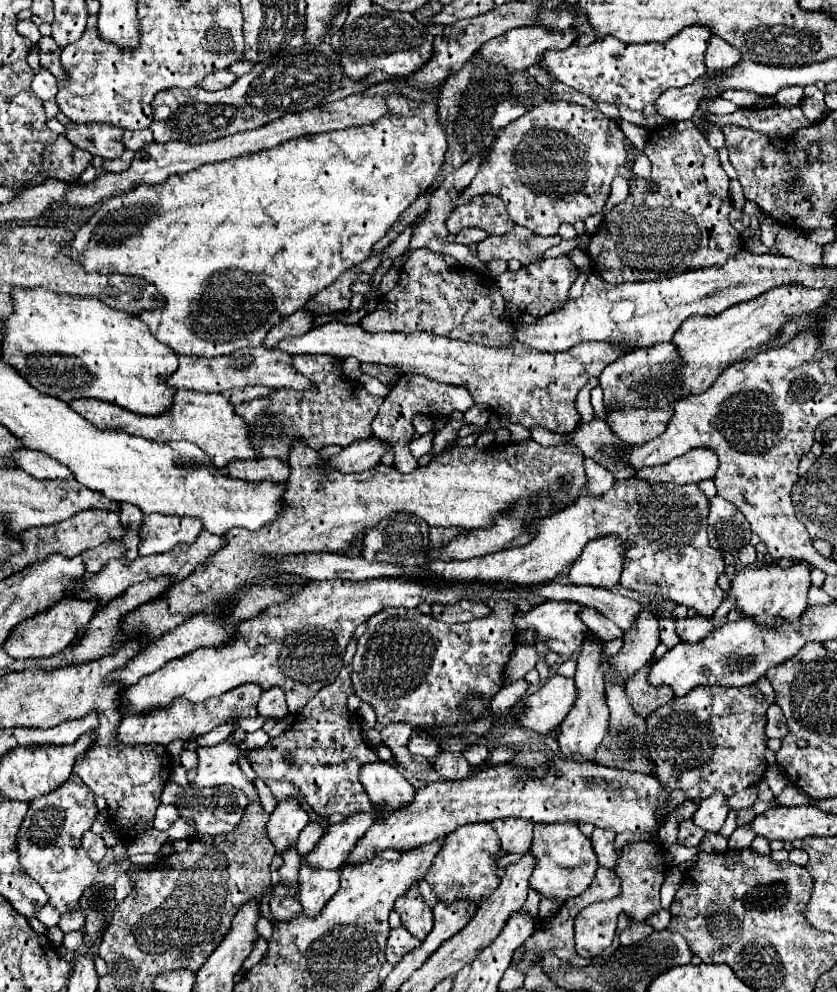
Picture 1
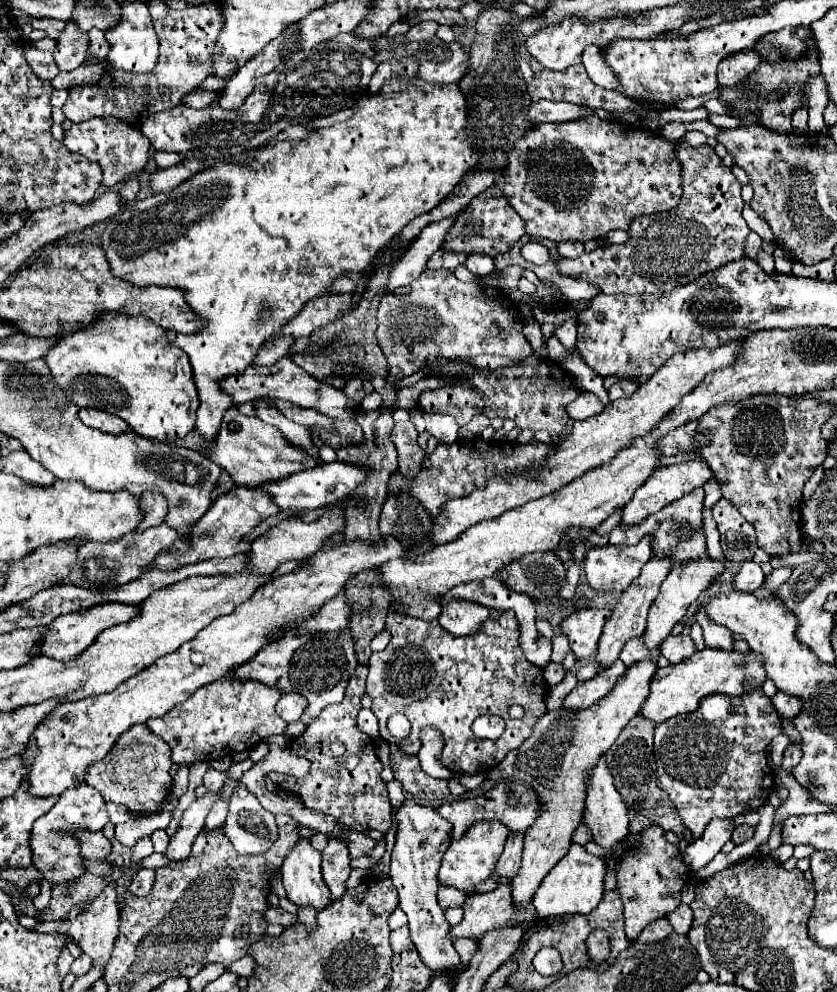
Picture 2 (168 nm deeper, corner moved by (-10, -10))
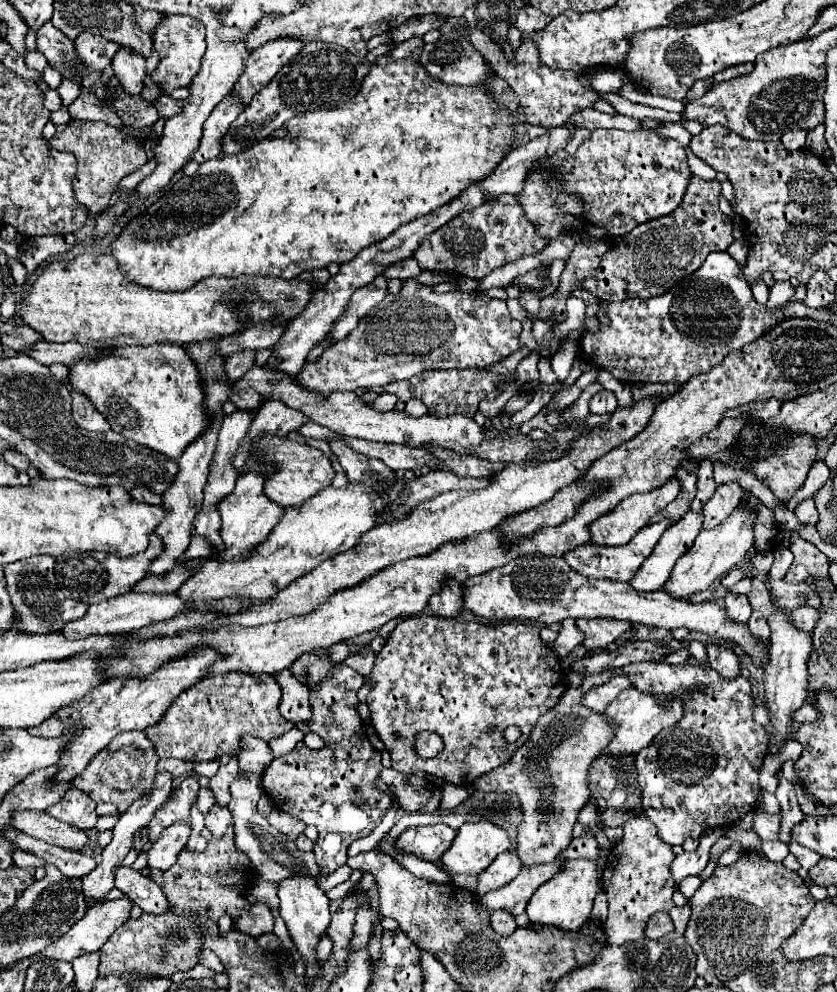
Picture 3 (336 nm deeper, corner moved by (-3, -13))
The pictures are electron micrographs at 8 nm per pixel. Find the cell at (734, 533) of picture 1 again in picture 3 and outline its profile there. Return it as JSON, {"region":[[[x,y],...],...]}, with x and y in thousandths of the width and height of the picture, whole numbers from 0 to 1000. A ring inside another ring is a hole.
{"region":[[[881,486],[857,490],[852,502],[840,510],[840,518],[842,518],[840,532],[847,534],[859,530],[883,510],[885,500],[888,500],[888,492]]]}

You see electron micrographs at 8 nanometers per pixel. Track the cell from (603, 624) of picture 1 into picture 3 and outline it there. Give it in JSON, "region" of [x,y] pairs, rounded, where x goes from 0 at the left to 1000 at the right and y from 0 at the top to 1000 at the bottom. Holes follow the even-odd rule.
{"region":[[[761,667],[744,673],[747,681],[766,698],[777,699],[791,710],[810,705],[816,709],[814,726],[792,736],[783,748],[759,762],[761,788],[766,796],[766,821],[778,825],[785,841],[799,853],[816,851],[818,845],[835,845],[842,835],[864,835],[885,827],[907,804],[907,776],[916,760],[916,742],[904,740],[900,728],[900,702],[892,683],[866,685],[852,673],[835,673],[821,667],[799,671],[792,667]]]}

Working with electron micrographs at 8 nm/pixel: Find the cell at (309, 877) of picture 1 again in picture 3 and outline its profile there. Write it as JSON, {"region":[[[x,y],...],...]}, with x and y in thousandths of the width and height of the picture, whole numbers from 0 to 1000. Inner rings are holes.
{"region":[[[403,669],[400,675],[395,675],[395,683],[386,683],[386,688],[372,696],[372,736],[386,744],[388,754],[376,758],[357,748],[345,760],[329,764],[314,778],[314,794],[319,802],[326,804],[329,815],[379,835],[381,845],[374,859],[386,881],[410,873],[417,851],[443,841],[470,810],[467,802],[455,800],[448,792],[458,776],[455,758],[438,746],[427,720],[427,696],[434,688],[422,673]]]}

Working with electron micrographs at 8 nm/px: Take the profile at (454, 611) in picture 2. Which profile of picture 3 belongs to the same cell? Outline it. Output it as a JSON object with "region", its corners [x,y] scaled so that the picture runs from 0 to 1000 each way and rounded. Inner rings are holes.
{"region":[[[534,587],[532,595],[520,599],[520,603],[513,603],[513,611],[520,621],[541,623],[553,613],[553,595],[548,587]]]}

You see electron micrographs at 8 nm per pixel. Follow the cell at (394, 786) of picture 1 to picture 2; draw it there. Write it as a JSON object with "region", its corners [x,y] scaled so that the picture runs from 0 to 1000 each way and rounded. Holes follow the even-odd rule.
{"region":[[[483,805],[478,814],[471,814],[471,826],[473,826],[473,850],[468,856],[466,884],[471,894],[476,896],[476,904],[478,904],[476,914],[487,924],[490,947],[497,953],[504,969],[516,979],[540,977],[547,973],[550,965],[535,947],[538,932],[521,908],[521,896],[523,896],[521,882],[528,862],[538,852],[540,834],[530,824],[521,820],[519,814],[502,811],[497,805]]]}

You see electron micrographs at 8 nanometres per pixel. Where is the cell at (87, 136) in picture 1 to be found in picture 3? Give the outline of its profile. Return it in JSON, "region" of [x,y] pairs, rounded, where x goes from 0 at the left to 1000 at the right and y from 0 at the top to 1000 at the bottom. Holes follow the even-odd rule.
{"region":[[[85,121],[80,125],[85,131],[68,133],[59,147],[73,153],[87,153],[92,157],[92,188],[90,200],[97,208],[106,212],[106,216],[118,216],[133,208],[133,198],[137,196],[140,185],[147,177],[161,173],[176,163],[171,147],[159,139],[147,135],[142,129],[135,129],[125,123],[102,123],[102,121]]]}

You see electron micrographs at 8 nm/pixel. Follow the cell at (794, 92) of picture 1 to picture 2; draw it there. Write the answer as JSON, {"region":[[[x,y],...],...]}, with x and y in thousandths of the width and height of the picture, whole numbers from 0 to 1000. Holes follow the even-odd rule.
{"region":[[[956,108],[956,110],[949,112],[949,116],[946,116],[946,132],[949,132],[949,134],[963,134],[963,132],[965,132],[963,122],[965,122],[965,112],[963,112],[963,108]]]}

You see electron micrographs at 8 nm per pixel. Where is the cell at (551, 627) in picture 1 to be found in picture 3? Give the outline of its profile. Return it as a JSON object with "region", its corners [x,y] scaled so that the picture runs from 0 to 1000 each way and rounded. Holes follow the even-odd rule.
{"region":[[[711,623],[711,625],[689,625],[692,633],[699,637],[699,651],[701,655],[716,655],[725,649],[735,647],[744,637],[754,633],[754,627],[740,627],[740,625],[725,625],[725,623]]]}

